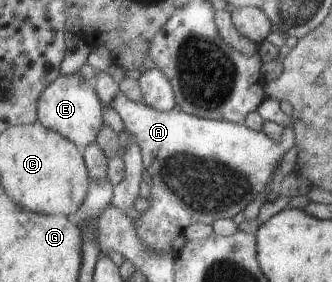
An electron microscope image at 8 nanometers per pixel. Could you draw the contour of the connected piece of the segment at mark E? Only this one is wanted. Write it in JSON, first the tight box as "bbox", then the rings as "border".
{"bbox":[37,73,104,149],"border":[[[80,73],[59,75],[42,91],[37,103],[37,119],[46,129],[60,133],[62,137],[71,139],[76,147],[83,149],[90,143],[97,143],[98,133],[104,127],[104,107],[96,91],[92,91]]]}

